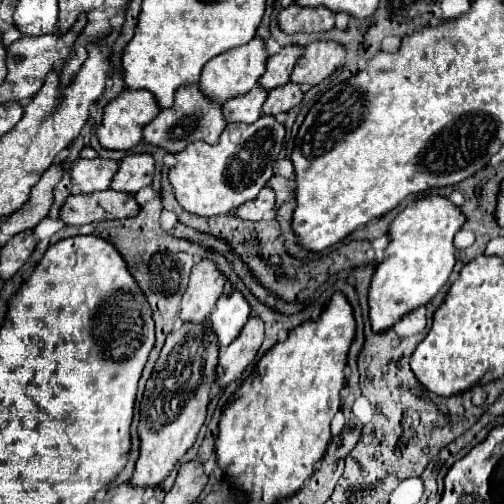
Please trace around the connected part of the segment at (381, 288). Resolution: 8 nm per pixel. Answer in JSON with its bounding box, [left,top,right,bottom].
[370,194,466,332]

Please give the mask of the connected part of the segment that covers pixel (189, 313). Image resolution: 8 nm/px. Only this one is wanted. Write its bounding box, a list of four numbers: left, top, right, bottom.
[180,258,226,322]

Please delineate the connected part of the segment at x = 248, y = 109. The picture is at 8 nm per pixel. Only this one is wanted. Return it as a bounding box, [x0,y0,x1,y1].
[224,88,268,122]

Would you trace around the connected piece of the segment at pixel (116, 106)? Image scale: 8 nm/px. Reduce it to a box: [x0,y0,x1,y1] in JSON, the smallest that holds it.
[98,90,160,150]

